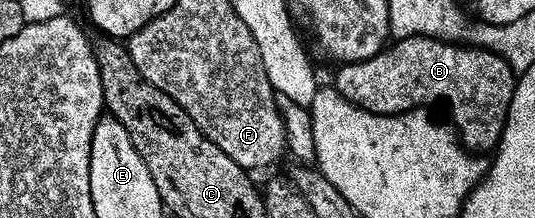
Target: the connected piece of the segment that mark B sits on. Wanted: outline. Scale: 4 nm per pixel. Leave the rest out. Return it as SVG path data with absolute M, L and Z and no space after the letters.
M413 36L392 41L386 48L378 50L371 58L360 62L345 62L338 67L333 85L337 93L345 100L374 114L406 114L408 110L440 106L449 119L450 125L457 131L457 137L464 147L471 152L494 151L499 145L499 137L509 116L509 104L517 75L509 68L501 56L488 50L481 50L466 44L442 42L440 38Z

